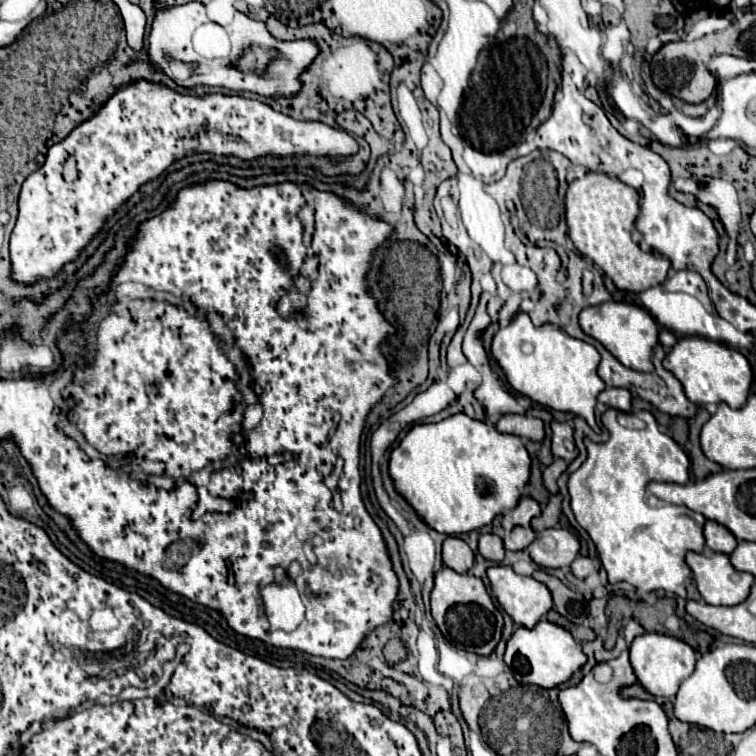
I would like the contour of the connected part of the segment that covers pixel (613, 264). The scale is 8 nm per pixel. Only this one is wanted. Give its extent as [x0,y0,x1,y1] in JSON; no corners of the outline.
[566,171,670,293]

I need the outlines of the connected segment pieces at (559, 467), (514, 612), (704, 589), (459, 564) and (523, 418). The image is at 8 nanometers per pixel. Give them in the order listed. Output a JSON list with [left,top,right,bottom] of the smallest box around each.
[[542,459,568,493],[488,565,552,629],[686,553,754,605],[442,537,474,573],[496,415,544,441]]

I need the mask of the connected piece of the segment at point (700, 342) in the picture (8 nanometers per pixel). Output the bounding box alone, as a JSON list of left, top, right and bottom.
[664,337,752,409]

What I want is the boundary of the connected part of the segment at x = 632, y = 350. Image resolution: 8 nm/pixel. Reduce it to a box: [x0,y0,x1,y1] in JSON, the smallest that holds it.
[578,301,658,371]

